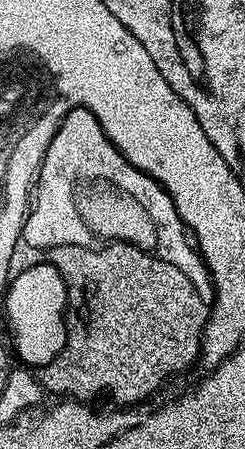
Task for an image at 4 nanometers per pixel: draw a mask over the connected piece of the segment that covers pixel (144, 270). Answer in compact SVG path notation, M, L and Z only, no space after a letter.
M109 247L109 251L97 251L97 255L89 255L89 251L61 251L61 255L57 255L57 263L61 263L61 271L65 271L65 279L69 279L69 295L73 295L73 339L69 339L69 347L65 347L65 355L61 355L61 359L57 359L57 363L53 363L53 367L49 367L49 371L45 371L45 376L40 379L41 386L50 396L57 395L53 397L68 397L73 401L93 401L89 399L97 399L100 395L117 399L122 395L122 400L126 404L133 399L142 399L145 392L159 389L162 377L177 372L177 367L185 367L185 362L193 359L195 344L203 338L205 331L211 331L211 327L217 323L217 317L227 297L227 295L213 293L211 321L207 321L207 325L204 326L201 324L201 319L205 319L205 307L201 307L201 299L193 295L193 287L185 283L185 275L177 275L173 267L165 267L165 263L157 263L157 259L149 259L149 255L141 255L141 251L133 251L133 247Z

